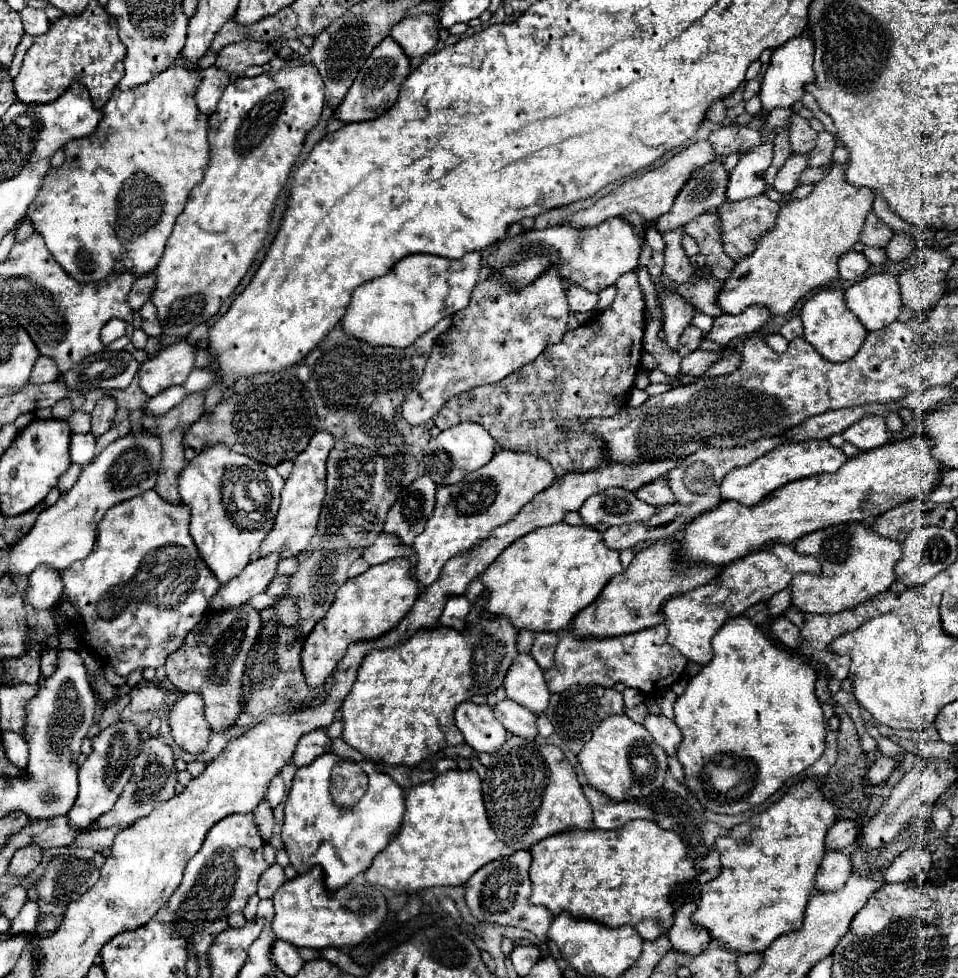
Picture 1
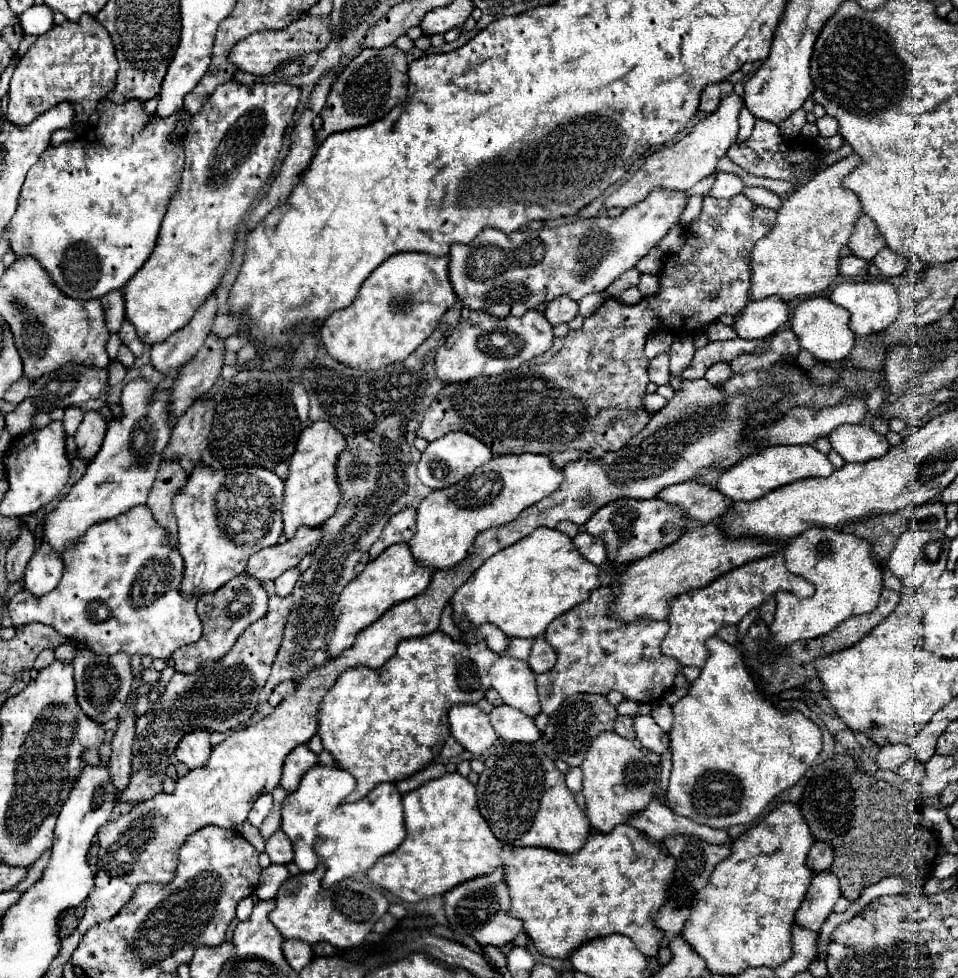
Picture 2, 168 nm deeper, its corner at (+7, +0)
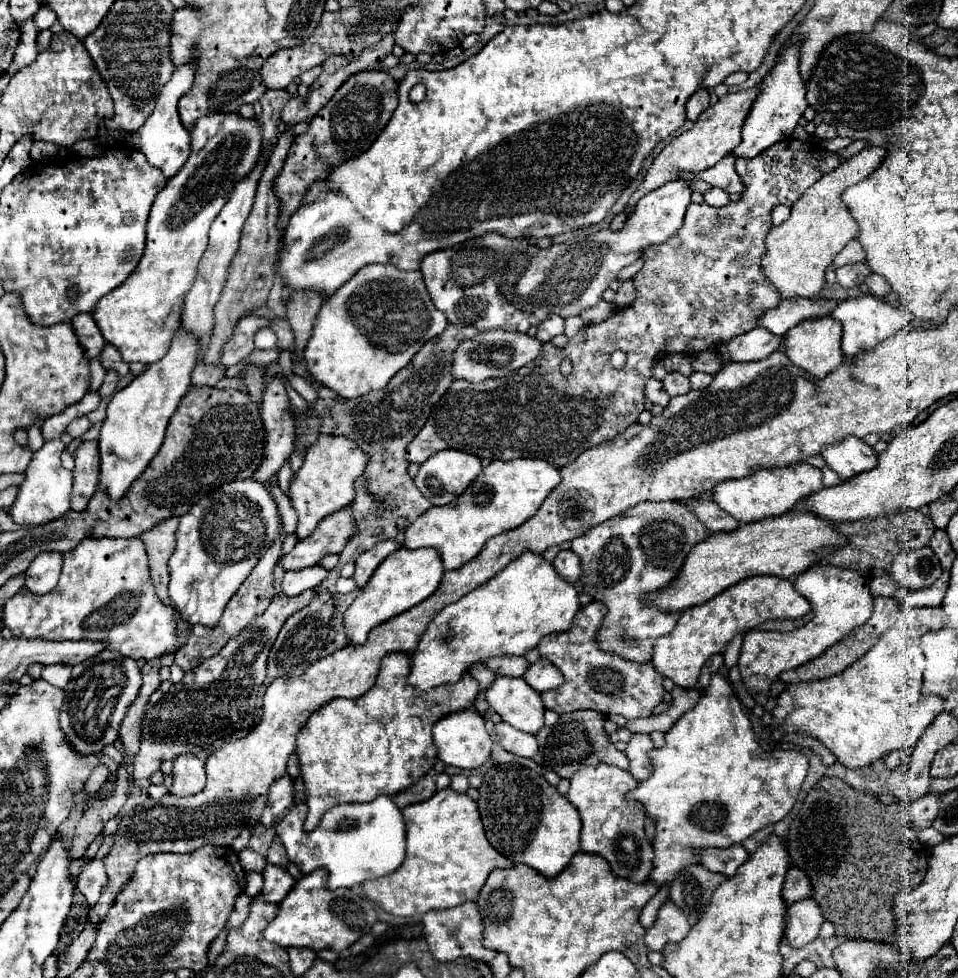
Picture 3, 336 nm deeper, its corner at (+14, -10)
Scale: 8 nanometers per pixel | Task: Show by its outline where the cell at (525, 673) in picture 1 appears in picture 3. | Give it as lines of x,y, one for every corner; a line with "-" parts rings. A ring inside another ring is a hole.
501,678
485,692
489,706
501,716
503,722
529,734
537,734
543,728
543,700
523,678

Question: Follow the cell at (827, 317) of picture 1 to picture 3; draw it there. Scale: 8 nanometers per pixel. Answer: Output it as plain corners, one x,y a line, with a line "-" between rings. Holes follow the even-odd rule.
827,316
827,318
819,318
819,320
805,320
801,324
797,324
795,328
791,328
785,334
785,354
789,356
789,360
803,368
805,372
813,374
815,378
825,378
829,372
833,372
841,362
843,362
843,354
841,354
841,324

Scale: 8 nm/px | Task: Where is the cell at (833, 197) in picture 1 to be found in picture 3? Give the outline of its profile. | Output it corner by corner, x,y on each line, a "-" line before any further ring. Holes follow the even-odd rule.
873,146
845,160
837,170
829,172
803,192
803,196
791,208
791,216
783,224
771,228
765,240
767,254
763,256
763,270
767,280
783,294
783,298
815,298
821,292
825,284
825,270
859,230
857,222
849,214
849,208
841,200
841,194
845,188
875,172
885,156
885,148

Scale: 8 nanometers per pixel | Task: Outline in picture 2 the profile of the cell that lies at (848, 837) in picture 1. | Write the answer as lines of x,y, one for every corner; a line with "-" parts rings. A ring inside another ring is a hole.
814,842
814,846
808,852
808,866
812,868
812,872
828,870
832,866
832,860
834,860
832,846
826,842
-
826,846
828,846
828,850
826,850

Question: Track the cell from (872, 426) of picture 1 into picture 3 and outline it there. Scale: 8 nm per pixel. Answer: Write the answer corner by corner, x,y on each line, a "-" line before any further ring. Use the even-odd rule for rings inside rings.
847,436
837,444
823,446
819,454
843,482
871,470
877,464
877,454
873,448
853,436

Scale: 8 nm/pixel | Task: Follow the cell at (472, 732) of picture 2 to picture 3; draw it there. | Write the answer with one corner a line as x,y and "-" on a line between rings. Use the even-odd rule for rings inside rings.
465,708
447,714
433,726
433,742
437,746
437,758
449,766
473,770
479,768
491,754
491,738
485,728
483,716
475,708

